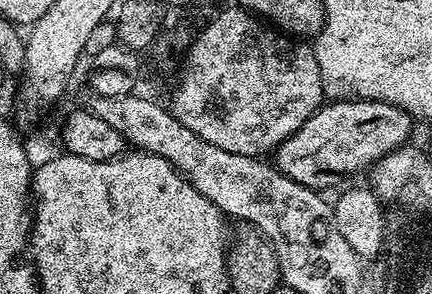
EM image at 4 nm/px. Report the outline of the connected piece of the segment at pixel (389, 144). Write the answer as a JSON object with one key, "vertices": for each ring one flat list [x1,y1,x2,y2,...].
{"vertices":[[340,99,322,105,290,138,274,151,274,164,295,182,317,191,336,179,371,168,409,137,414,119,397,105,367,99]]}

